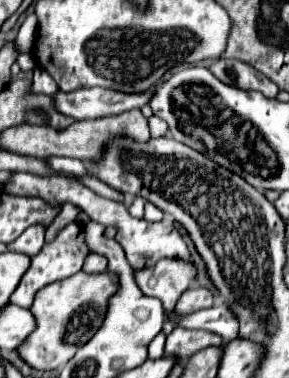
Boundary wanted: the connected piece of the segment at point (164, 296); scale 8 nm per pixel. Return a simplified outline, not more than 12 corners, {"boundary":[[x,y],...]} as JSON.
{"boundary":[[176,258],[136,270],[136,284],[158,298],[166,316],[196,276]]}

